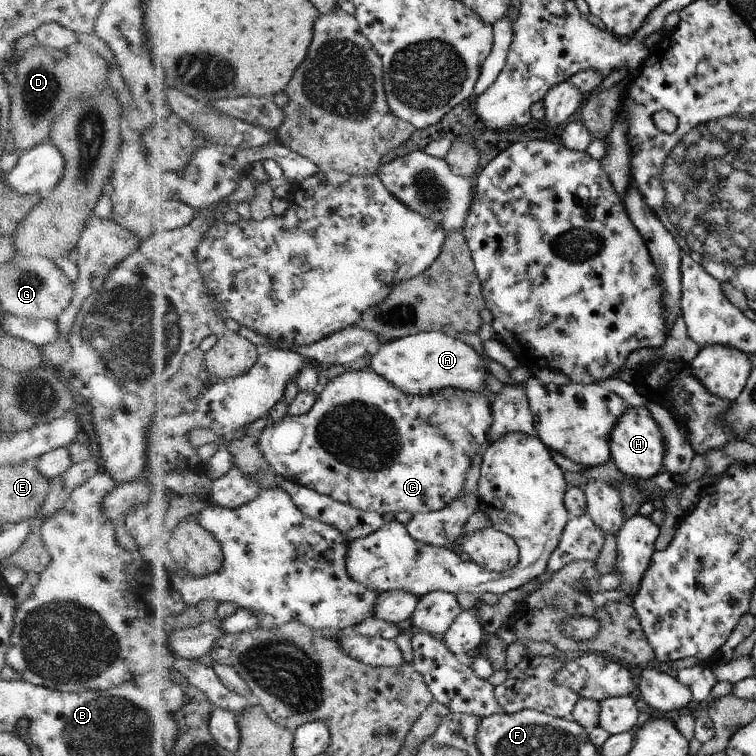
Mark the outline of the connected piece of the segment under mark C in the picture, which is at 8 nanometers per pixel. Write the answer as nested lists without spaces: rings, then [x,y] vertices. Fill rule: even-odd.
[[[374,369],[351,371],[336,377],[327,384],[310,414],[306,414],[306,416],[288,415],[286,420],[276,424],[270,423],[260,437],[260,447],[262,452],[267,455],[268,462],[272,464],[273,469],[288,480],[313,488],[322,494],[333,496],[340,502],[351,504],[362,510],[376,511],[383,515],[388,513],[397,515],[401,512],[409,512],[415,515],[437,511],[457,500],[460,490],[463,490],[468,470],[470,470],[472,456],[482,452],[483,447],[489,442],[489,432],[493,426],[492,399],[493,395],[485,390],[482,390],[482,394],[480,394],[480,392],[462,392],[462,390],[454,390],[454,388],[434,395],[428,394],[428,396],[411,395],[406,394],[402,388],[394,386],[394,382],[390,382],[388,378],[374,372]]]

